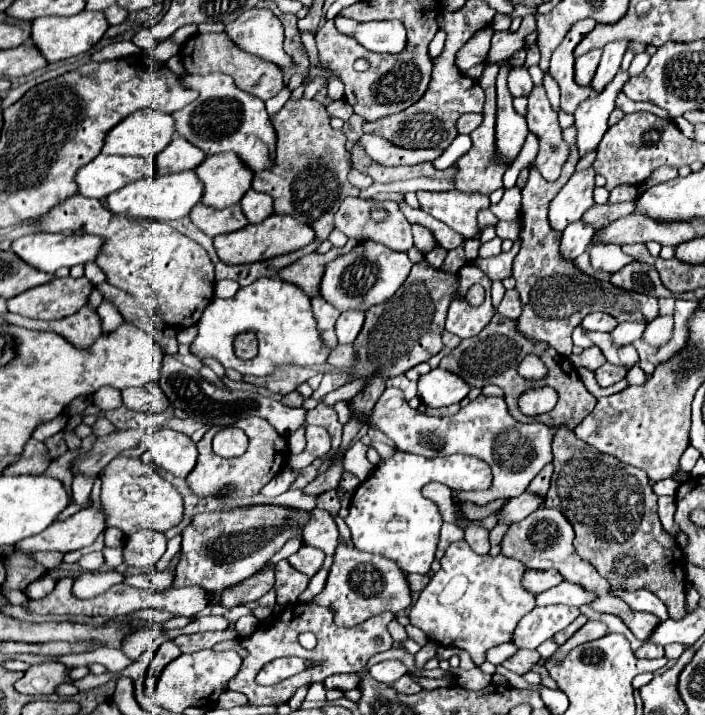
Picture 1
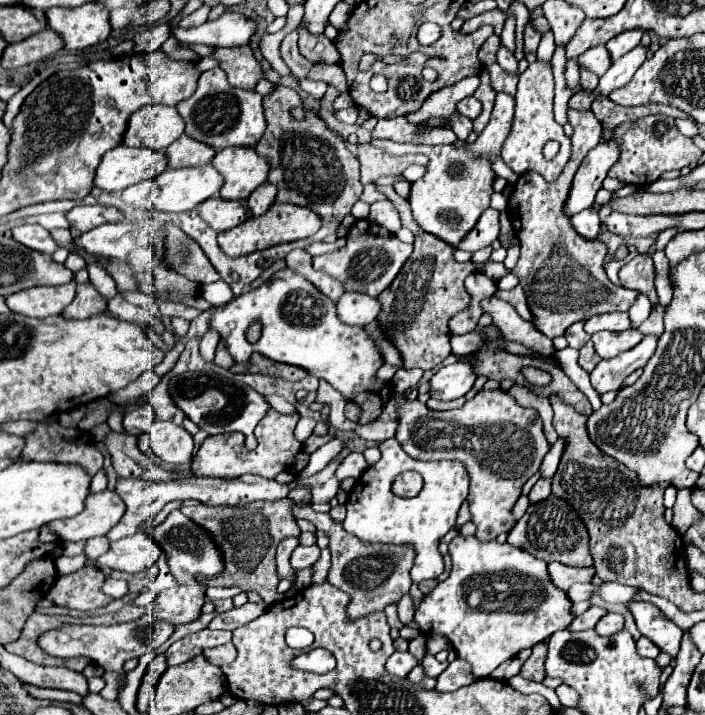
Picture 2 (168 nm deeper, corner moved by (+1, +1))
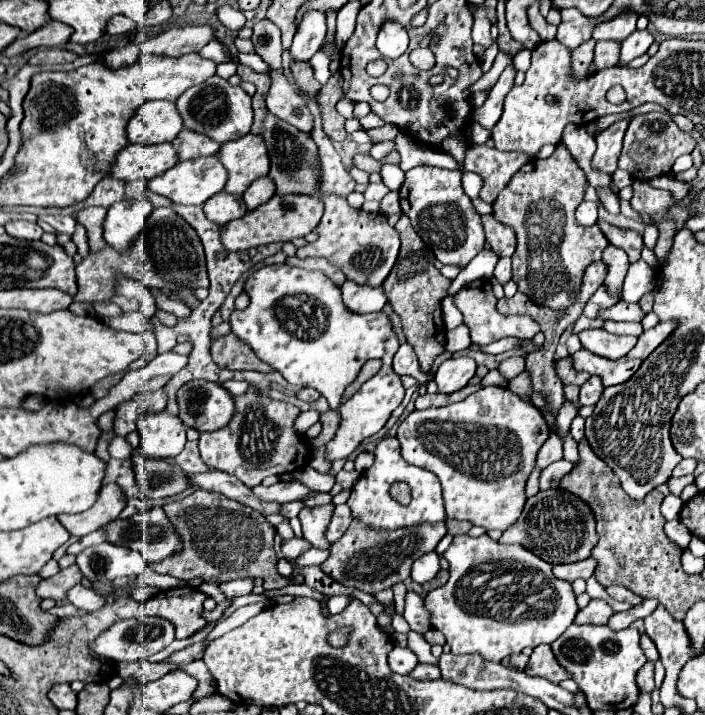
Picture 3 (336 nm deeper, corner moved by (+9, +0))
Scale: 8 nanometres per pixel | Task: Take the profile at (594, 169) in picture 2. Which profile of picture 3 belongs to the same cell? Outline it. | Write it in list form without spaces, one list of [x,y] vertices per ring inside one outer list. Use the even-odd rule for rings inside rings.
[[[629,118],[617,120],[613,126],[609,126],[605,132],[601,132],[595,140],[597,140],[597,152],[593,156],[593,164],[607,172],[613,174],[617,170],[617,160],[621,154],[621,142],[623,142],[623,134],[629,126]]]

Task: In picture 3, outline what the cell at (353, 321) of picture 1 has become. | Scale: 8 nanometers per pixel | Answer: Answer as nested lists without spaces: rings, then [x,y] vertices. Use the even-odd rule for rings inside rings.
[[[347,280],[343,286],[343,300],[345,300],[345,306],[353,312],[377,312],[377,310],[383,310],[383,306],[387,304],[387,296],[383,292],[381,286],[373,288],[373,286],[367,286],[367,284],[355,284],[351,280]]]

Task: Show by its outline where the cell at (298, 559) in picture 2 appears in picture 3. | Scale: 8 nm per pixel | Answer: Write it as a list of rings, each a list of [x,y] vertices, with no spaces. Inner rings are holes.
[[[291,538],[291,540],[281,542],[281,552],[287,560],[295,560],[299,554],[303,554],[309,548],[311,548],[311,544],[305,538]]]

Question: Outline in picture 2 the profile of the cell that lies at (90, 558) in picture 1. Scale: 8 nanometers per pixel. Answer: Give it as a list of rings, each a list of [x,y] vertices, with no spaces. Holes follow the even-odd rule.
[[[61,555],[55,559],[55,567],[59,571],[59,575],[69,575],[73,571],[79,571],[81,567],[85,567],[85,561],[87,561],[87,555],[75,555],[75,557],[67,557],[67,555]]]

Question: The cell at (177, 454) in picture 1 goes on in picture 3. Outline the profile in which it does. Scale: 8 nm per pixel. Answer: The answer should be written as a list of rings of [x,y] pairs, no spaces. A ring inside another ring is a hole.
[[[165,410],[149,412],[149,414],[141,414],[135,424],[137,424],[137,432],[141,436],[139,450],[149,458],[175,458],[185,446],[185,424],[181,422],[179,416],[173,416]]]

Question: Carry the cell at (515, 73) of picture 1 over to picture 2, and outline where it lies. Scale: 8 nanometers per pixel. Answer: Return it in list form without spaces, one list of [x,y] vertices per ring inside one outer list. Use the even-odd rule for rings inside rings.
[[[501,47],[501,49],[497,51],[497,63],[499,63],[499,65],[501,65],[509,75],[513,75],[513,77],[517,77],[517,75],[519,75],[517,59],[515,59],[515,55],[513,55],[509,49]]]

